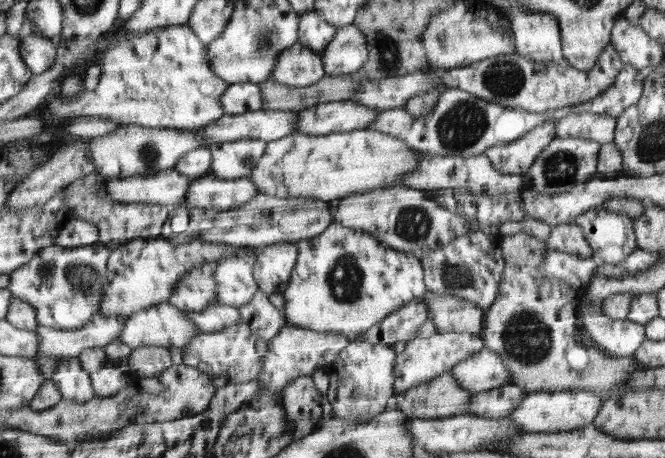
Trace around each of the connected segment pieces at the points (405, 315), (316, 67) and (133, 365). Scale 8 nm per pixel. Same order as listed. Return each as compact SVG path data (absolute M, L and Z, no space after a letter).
M423 300L411 301L368 329L368 332L362 334L361 339L372 344L387 345L394 345L395 342L402 340L412 340L427 318L427 305Z
M296 44L283 51L272 75L273 81L279 85L300 88L319 82L327 71L319 52Z
M160 346L138 347L132 349L127 364L131 374L153 377L172 365L172 353L170 349Z

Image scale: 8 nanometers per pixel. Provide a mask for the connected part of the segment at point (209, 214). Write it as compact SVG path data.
M258 192L256 197L252 197L252 201L228 211L218 211L212 207L209 209L189 208L188 230L182 233L172 231L171 214L164 221L163 232L160 235L174 246L188 244L192 240L202 240L206 244L226 244L226 246L238 246L242 249L244 246L259 248L318 237L334 220L335 216L332 215L329 202L306 197L278 198L276 195Z

